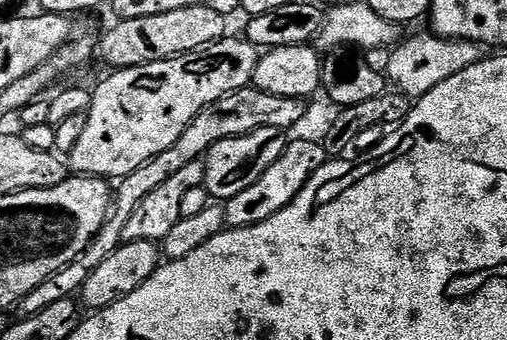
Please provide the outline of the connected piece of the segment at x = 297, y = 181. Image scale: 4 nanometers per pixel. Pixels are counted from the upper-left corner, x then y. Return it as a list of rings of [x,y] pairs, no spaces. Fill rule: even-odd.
[[[293,137],[282,152],[282,156],[278,156],[278,160],[274,160],[274,164],[270,164],[270,168],[262,172],[258,181],[250,184],[246,192],[238,192],[238,196],[229,198],[223,203],[225,223],[232,228],[246,228],[262,224],[262,220],[270,220],[270,216],[282,212],[282,208],[286,208],[296,199],[298,192],[306,188],[310,176],[314,176],[314,172],[318,172],[318,168],[322,168],[329,158],[323,141],[315,142],[312,138]]]

